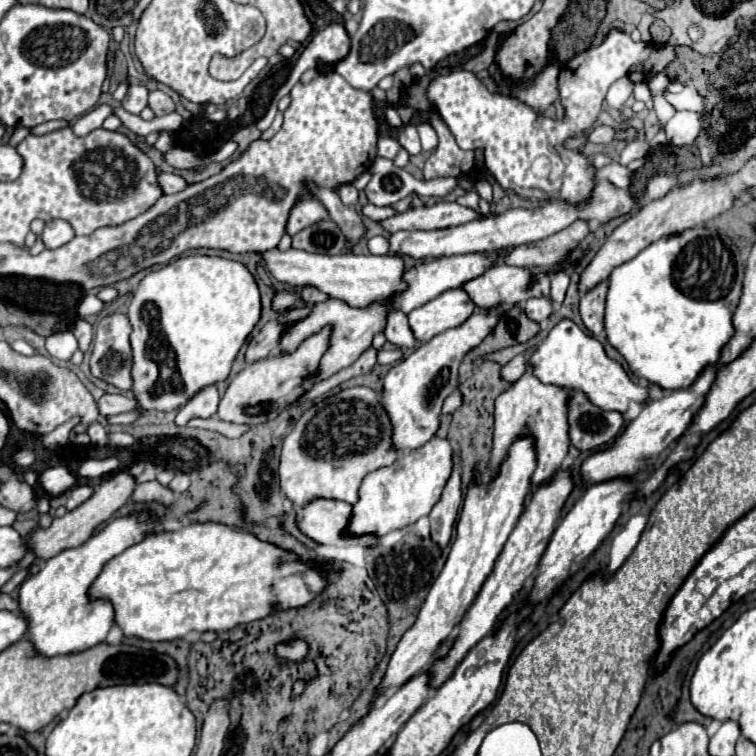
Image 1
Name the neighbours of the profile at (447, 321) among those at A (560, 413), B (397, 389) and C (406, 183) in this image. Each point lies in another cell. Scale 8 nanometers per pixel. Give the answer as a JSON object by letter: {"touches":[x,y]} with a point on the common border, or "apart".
{"A":"apart","B":{"touches":[449,328]},"C":"apart"}

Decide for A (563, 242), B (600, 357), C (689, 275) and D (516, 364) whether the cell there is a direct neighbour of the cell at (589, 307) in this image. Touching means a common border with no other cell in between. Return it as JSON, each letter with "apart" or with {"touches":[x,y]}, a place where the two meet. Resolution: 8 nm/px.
{"A":"apart","B":{"touches":[591,333]},"C":{"touches":[604,307]},"D":"apart"}

